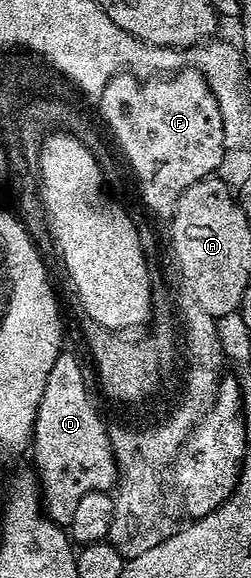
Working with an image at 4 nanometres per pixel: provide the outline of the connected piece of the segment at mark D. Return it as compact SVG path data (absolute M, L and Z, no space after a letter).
M61 351L54 362L54 370L50 370L50 378L46 378L46 390L30 441L46 515L61 526L71 525L78 498L91 492L108 492L118 480L118 465L112 455L105 421L100 421L88 397L84 372L75 354L68 351Z

